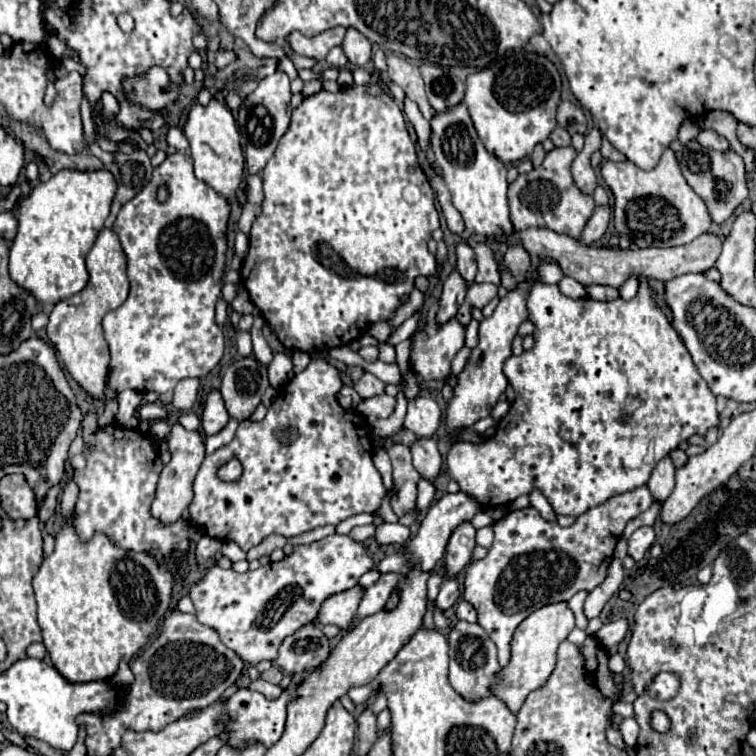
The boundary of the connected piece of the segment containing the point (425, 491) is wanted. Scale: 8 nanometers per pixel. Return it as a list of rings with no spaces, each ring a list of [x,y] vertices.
[[[421,479],[419,481],[419,497],[417,497],[417,511],[425,511],[431,505],[431,499],[435,495],[435,487],[427,481]]]

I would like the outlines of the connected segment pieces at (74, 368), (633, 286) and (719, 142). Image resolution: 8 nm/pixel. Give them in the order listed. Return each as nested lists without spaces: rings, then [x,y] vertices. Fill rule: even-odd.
[[[103,229],[87,255],[89,283],[77,295],[55,305],[47,323],[47,337],[55,347],[55,353],[61,359],[63,367],[83,387],[83,391],[87,391],[95,399],[105,399],[103,389],[109,369],[109,349],[103,337],[101,319],[107,311],[117,309],[127,299],[129,279],[125,269],[127,259],[119,245],[119,237],[111,229]]]
[[[631,275],[621,287],[619,287],[619,293],[623,299],[633,299],[635,293],[637,293],[637,287],[639,287],[639,279],[637,275]]]
[[[701,131],[697,135],[697,141],[705,147],[705,149],[715,149],[715,151],[729,151],[731,145],[725,137],[721,137],[719,133],[715,131]]]

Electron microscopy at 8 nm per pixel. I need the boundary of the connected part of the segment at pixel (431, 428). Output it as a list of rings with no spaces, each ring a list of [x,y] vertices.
[[[415,397],[409,401],[405,415],[405,429],[411,429],[417,437],[431,437],[441,425],[441,409],[431,397]]]

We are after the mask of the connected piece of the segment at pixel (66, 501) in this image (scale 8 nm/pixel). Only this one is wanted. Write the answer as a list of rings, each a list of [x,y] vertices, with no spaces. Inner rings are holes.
[[[71,479],[65,486],[61,497],[61,516],[62,521],[66,521],[72,514],[77,501],[79,489],[75,482]]]

